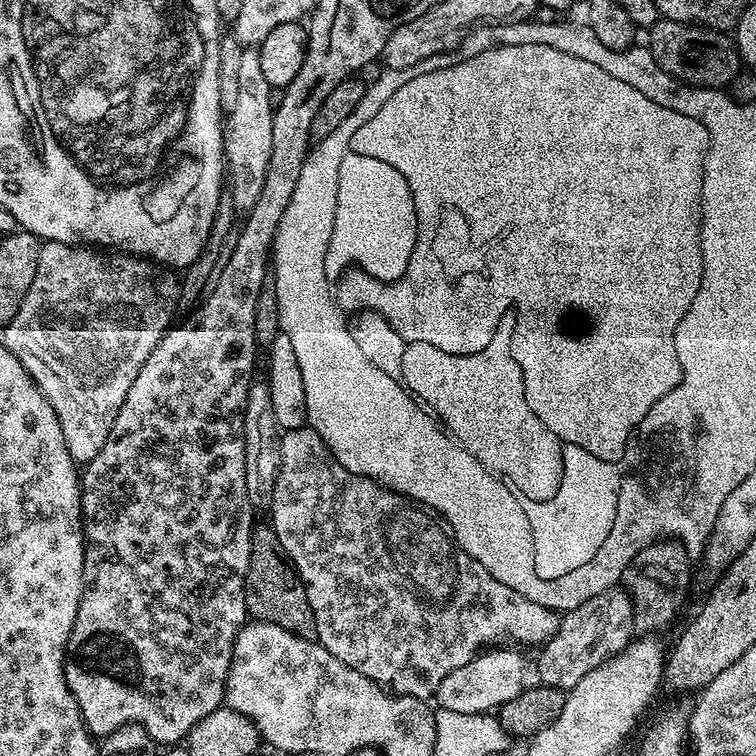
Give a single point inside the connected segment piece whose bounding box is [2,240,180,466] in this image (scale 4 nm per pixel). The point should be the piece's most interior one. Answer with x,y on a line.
90,319

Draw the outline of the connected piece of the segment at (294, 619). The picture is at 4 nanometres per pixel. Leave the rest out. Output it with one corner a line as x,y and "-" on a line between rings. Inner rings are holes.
270,526
257,527
252,533
250,570
246,574
244,593
248,615
253,621
277,624
282,630
290,630
307,640
315,637
314,610
306,598
304,583
281,551
276,532

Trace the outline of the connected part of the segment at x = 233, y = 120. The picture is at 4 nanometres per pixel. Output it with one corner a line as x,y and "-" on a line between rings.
255,47
244,48
239,68
238,102
226,113
224,121
224,163
226,165
226,188
237,213
247,214
258,202
262,185
266,183
266,166
270,166
270,146
274,146
274,90
262,74
262,58

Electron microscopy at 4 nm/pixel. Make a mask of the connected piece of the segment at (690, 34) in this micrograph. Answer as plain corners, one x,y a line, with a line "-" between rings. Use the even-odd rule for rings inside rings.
661,18
654,27
647,29
646,36
646,47
652,51
657,66
682,84
694,88
724,90
742,71
740,53
725,33

